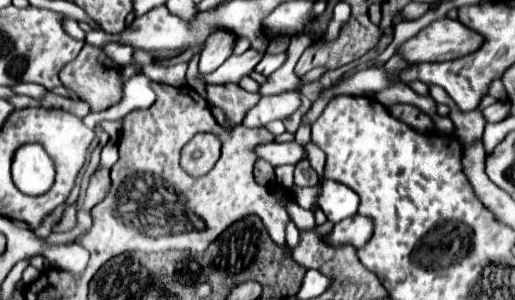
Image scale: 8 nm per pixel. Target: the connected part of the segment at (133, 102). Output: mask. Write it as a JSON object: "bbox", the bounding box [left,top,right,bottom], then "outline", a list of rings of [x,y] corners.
{"bbox":[83,73,156,129],"outline":[[[143,73],[130,78],[124,85],[123,96],[119,103],[105,111],[90,112],[83,122],[87,127],[93,129],[103,120],[119,120],[135,109],[149,108],[156,99],[151,89],[152,82]]]}

